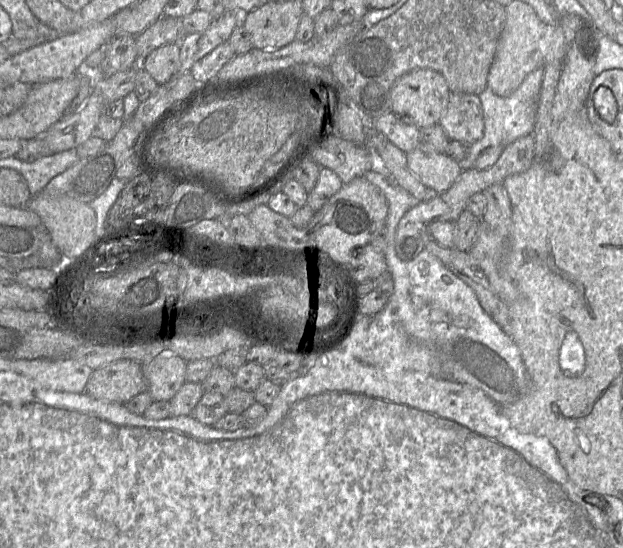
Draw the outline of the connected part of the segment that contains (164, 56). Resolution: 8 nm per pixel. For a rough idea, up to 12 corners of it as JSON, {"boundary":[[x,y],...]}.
{"boundary":[[179,43],[160,46],[140,61],[160,85],[173,77]]}

